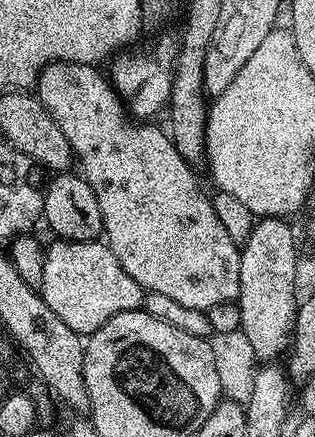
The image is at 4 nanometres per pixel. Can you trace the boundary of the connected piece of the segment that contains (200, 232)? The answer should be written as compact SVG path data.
M66 62L47 64L39 74L37 95L39 101L45 106L45 110L49 110L53 122L57 122L57 126L61 126L61 134L65 134L65 138L69 138L69 146L75 151L78 167L83 167L80 168L81 174L87 179L89 186L93 186L93 194L97 194L97 206L101 206L107 247L113 250L113 254L117 258L117 262L121 262L125 274L129 274L129 278L133 278L147 292L166 294L168 298L174 298L176 302L181 302L181 306L193 306L204 310L218 304L238 301L239 287L241 286L241 262L239 261L241 248L240 245L233 242L233 238L229 238L229 233L226 232L225 226L221 226L217 214L213 214L211 196L208 193L203 193L203 188L199 185L198 178L195 177L196 169L188 164L185 158L181 158L181 154L177 154L177 146L173 146L170 135L164 129L162 132L161 129L154 128L154 123L136 122L132 119L119 93L112 88L110 79L104 75L103 77L99 76L99 71L100 69L94 64L69 64Z

